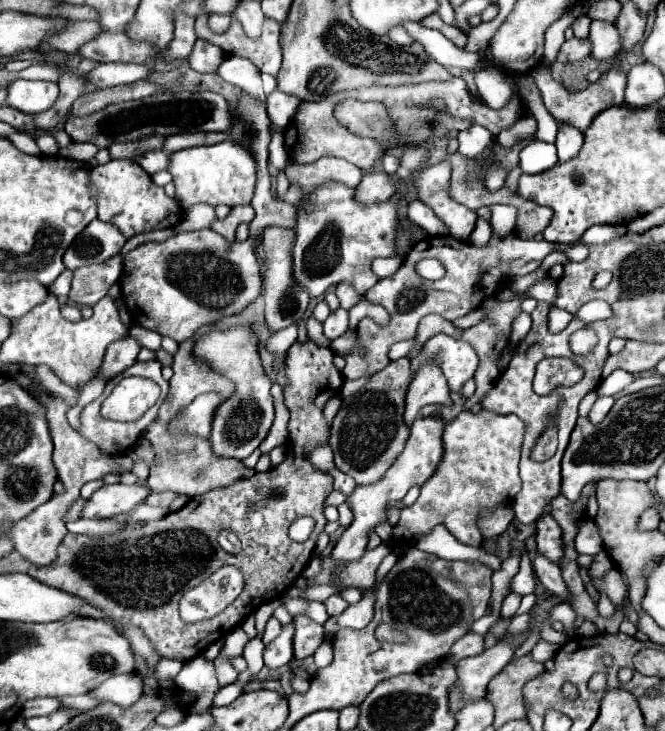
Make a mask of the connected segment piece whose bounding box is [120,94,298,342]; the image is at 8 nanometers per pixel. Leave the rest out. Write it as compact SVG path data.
M242 94L236 104L230 138L250 148L258 160L258 184L252 200L252 206L258 208L258 220L252 220L250 238L246 242L228 242L214 230L178 232L164 242L136 246L124 256L124 272L120 276L122 298L132 314L132 320L140 326L182 342L188 340L200 326L216 322L222 316L238 314L260 296L262 274L254 252L258 234L268 224L286 224L286 228L294 228L298 216L296 208L290 208L270 196L270 176L266 170L270 144L268 126L270 120L266 108L248 94Z

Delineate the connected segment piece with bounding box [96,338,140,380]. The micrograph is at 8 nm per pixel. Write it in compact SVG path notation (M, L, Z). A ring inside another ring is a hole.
M126 338L126 340L110 344L96 374L104 380L110 380L116 374L122 374L128 366L136 362L138 352L140 352L140 344L134 338Z

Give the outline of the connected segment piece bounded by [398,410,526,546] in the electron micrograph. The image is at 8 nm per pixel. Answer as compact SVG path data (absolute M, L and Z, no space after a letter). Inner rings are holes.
M460 412L452 422L446 422L442 442L444 456L438 470L426 480L420 498L410 508L402 510L400 526L412 536L432 532L436 524L444 524L462 544L480 546L482 536L476 524L478 516L486 510L512 506L522 488L518 476L518 462L526 424L516 414L494 412Z

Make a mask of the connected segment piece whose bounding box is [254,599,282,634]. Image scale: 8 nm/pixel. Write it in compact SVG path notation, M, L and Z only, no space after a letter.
M274 599L270 602L264 602L262 606L259 606L254 613L255 627L258 634L263 633L266 623L272 616L274 610L282 604L280 599Z

